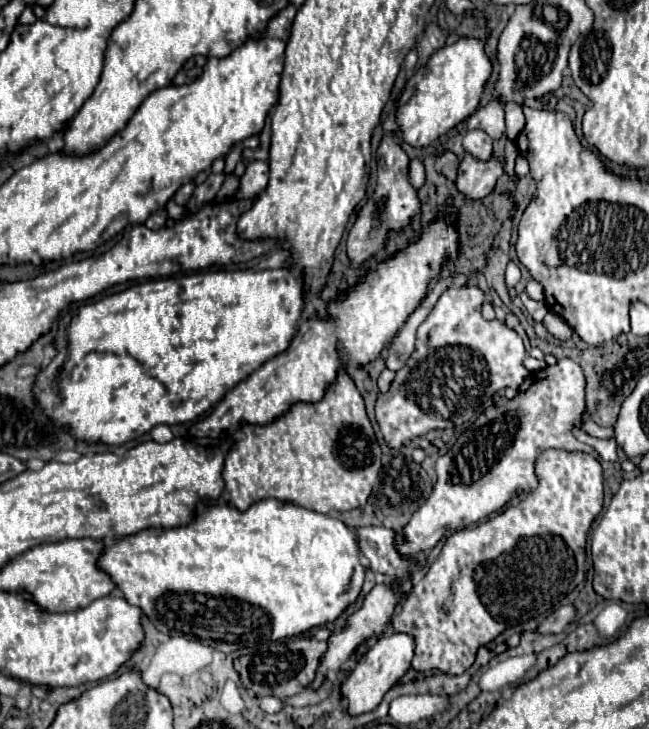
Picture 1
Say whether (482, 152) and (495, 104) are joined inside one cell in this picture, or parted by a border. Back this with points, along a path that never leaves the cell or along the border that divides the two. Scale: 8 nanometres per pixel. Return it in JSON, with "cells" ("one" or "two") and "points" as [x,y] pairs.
{"cells":"two","points":[[466,130],[481,129],[482,131],[485,131],[493,140]]}

